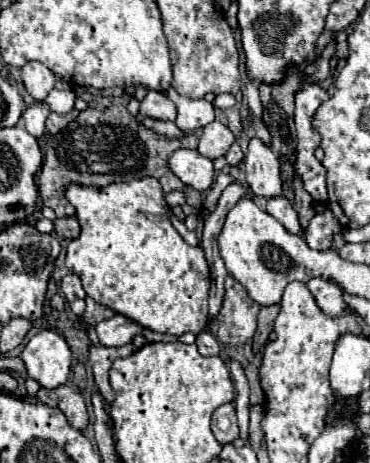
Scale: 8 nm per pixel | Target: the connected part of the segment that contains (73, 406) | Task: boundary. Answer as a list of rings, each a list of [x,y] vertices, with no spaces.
[[[60,386],[60,388],[54,388],[54,390],[48,390],[48,388],[40,388],[36,398],[42,402],[42,404],[48,404],[48,406],[56,406],[64,412],[68,424],[76,430],[84,430],[88,426],[88,410],[86,410],[86,402],[82,398],[82,394],[72,388],[72,386]]]

